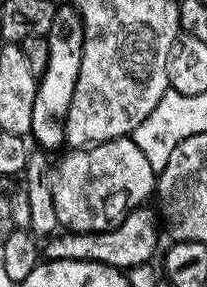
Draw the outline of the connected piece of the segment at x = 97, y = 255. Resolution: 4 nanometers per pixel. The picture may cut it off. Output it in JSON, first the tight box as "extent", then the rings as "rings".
{"extent":[43,206,160,270],"rings":[[[146,206],[131,209],[121,223],[108,231],[64,232],[55,235],[43,245],[43,257],[46,260],[98,261],[119,270],[129,270],[134,266],[149,263],[158,244],[160,224],[157,213],[148,209]]]}

